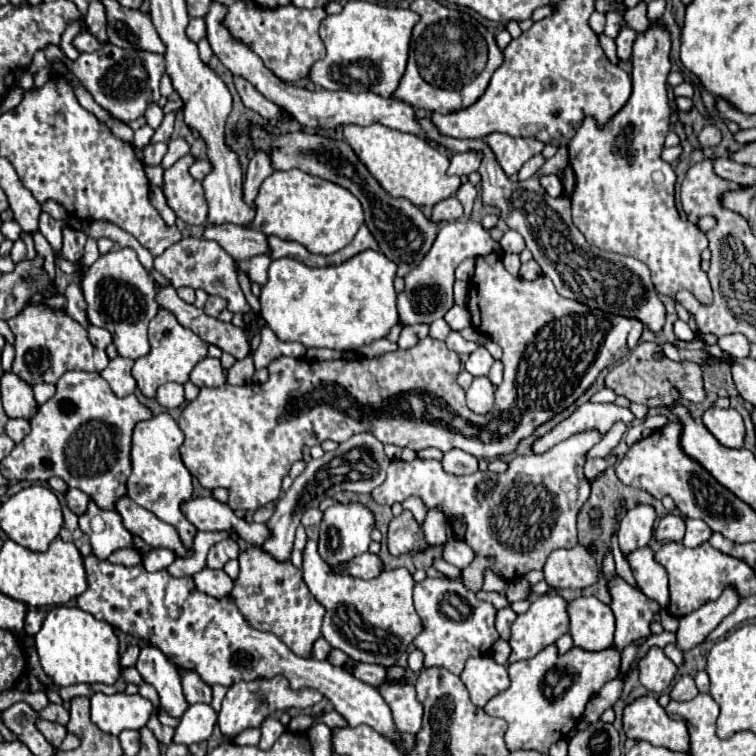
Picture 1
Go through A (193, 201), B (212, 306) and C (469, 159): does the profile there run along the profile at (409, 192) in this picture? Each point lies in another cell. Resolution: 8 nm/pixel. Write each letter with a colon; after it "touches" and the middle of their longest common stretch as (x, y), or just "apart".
A: apart
B: apart
C: touches (448, 173)

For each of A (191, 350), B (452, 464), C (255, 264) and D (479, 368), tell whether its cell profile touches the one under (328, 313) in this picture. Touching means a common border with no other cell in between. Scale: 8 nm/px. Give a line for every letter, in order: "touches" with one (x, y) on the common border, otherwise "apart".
A: apart
B: apart
C: touches (267, 272)
D: apart

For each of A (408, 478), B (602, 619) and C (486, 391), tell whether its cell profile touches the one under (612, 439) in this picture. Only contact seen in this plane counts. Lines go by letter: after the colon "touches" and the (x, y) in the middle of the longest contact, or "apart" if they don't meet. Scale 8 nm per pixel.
A: touches (592, 446)
B: apart
C: apart

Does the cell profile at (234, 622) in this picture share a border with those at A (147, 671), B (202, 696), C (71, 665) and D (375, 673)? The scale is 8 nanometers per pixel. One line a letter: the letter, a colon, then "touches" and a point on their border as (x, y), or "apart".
A: touches (162, 652)
B: touches (195, 673)
C: touches (93, 616)
D: touches (358, 678)

